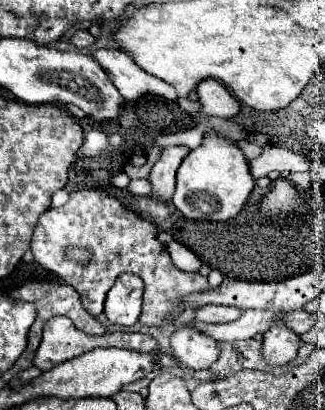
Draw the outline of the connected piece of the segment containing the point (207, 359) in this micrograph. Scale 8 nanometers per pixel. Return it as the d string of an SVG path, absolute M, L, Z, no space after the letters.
M192 327L176 329L170 337L170 345L176 365L190 373L206 371L218 359L218 343Z

